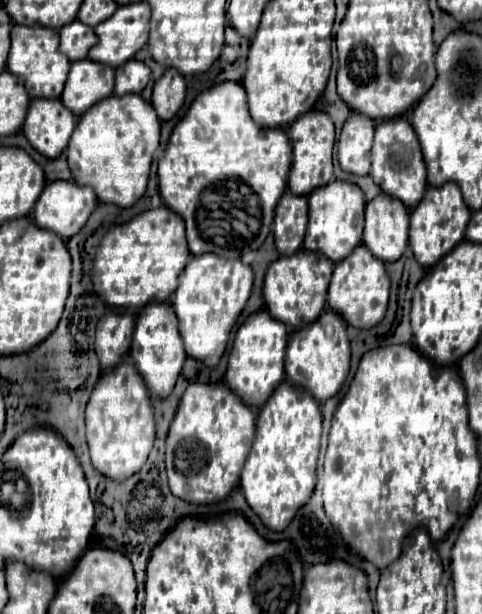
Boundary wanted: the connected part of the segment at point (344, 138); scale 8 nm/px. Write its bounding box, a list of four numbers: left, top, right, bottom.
[338,111,376,175]

